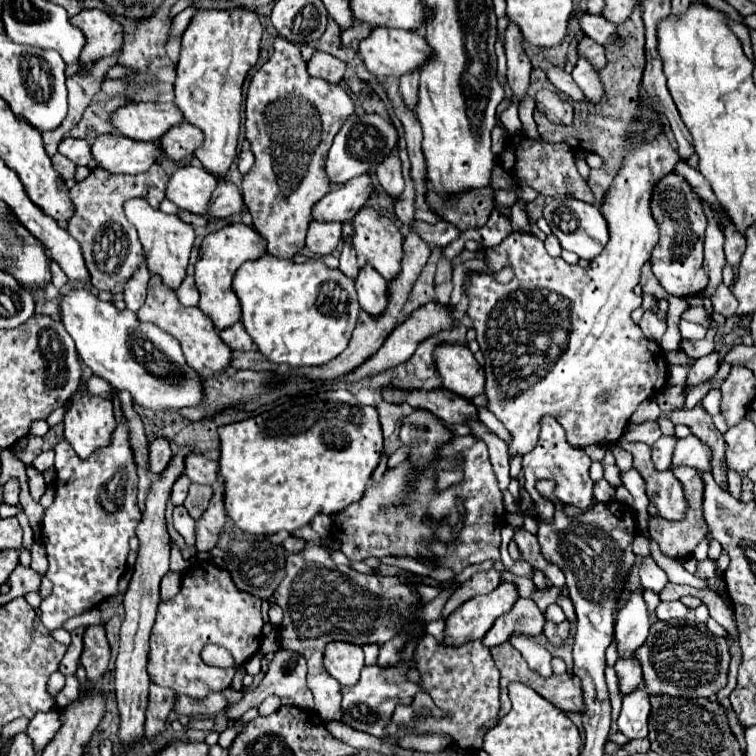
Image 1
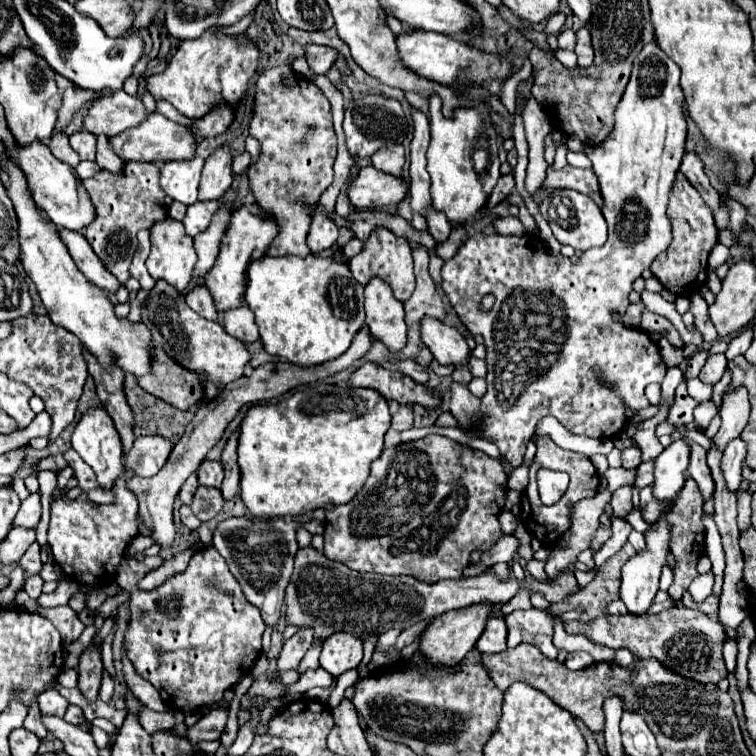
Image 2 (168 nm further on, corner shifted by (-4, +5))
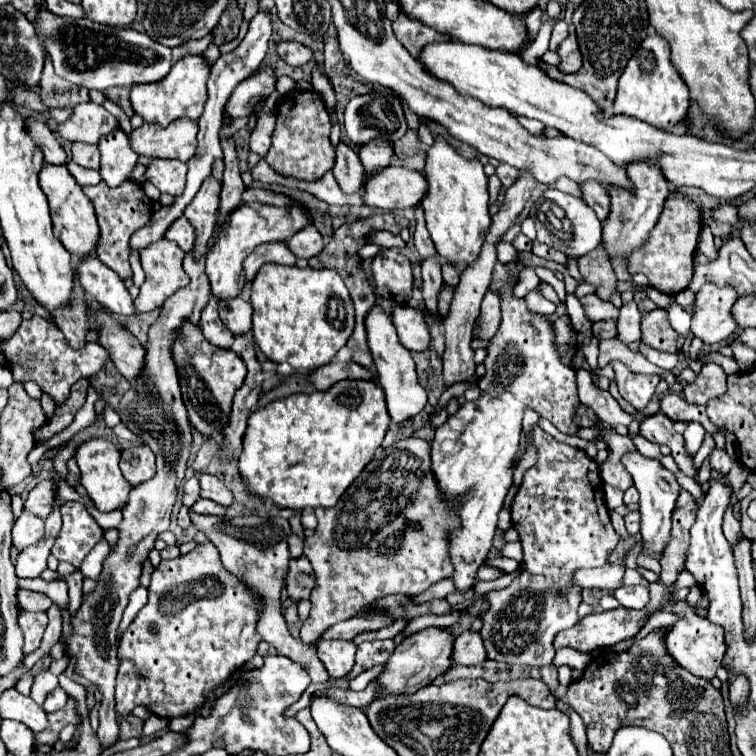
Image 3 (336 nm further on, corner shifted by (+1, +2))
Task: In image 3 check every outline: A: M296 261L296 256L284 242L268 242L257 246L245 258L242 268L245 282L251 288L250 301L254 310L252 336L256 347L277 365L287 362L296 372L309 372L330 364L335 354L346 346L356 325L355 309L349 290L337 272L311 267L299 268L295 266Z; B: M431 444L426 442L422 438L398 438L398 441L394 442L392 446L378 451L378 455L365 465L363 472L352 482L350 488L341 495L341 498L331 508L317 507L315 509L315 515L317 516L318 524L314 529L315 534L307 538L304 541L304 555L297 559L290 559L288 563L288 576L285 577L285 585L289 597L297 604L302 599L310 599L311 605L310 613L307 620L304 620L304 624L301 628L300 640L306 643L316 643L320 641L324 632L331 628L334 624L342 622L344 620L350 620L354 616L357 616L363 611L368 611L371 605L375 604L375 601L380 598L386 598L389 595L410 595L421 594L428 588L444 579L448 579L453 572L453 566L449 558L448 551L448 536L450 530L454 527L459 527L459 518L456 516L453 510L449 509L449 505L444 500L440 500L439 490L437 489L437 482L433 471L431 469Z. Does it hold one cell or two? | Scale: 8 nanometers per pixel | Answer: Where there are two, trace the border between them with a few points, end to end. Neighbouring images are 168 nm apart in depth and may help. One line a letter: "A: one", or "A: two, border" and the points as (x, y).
A: two, border (294, 266), (273, 262), (265, 263), (256, 272), (250, 285)
B: two, border (305, 555), (312, 567), (314, 576), (314, 585), (309, 595), (310, 598)

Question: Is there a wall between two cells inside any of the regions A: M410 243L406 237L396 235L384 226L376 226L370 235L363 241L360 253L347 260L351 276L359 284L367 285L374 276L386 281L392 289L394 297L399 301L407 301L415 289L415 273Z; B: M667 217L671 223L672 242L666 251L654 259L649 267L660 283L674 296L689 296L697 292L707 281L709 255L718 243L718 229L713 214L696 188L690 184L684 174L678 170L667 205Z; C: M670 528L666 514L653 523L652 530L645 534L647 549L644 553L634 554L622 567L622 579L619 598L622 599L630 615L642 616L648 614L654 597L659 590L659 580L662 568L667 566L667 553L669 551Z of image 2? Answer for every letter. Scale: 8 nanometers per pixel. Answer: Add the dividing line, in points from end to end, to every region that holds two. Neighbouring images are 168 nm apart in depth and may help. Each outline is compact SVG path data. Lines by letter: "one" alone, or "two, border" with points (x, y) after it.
A: one
B: one
C: one

